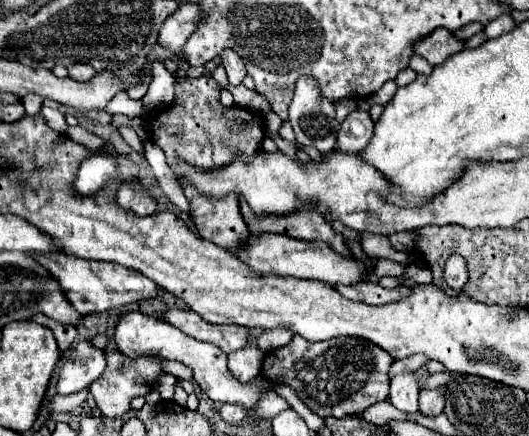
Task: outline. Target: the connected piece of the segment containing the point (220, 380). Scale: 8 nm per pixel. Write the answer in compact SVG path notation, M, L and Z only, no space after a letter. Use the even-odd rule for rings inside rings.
M126 312L118 318L116 324L116 332L114 332L114 340L116 346L122 354L126 354L128 358L140 358L144 354L154 354L154 356L162 356L166 360L178 360L182 364L186 364L188 368L192 368L194 372L194 380L200 384L200 388L206 392L206 396L214 402L230 402L230 404L242 404L248 410L256 404L260 392L264 388L270 386L270 382L262 382L262 376L258 376L258 380L250 386L240 384L228 370L228 358L222 350L218 350L216 346L210 346L206 342L198 342L190 336L186 336L182 330L178 330L176 326L164 322L160 316L152 316L152 314L142 314L142 312Z

